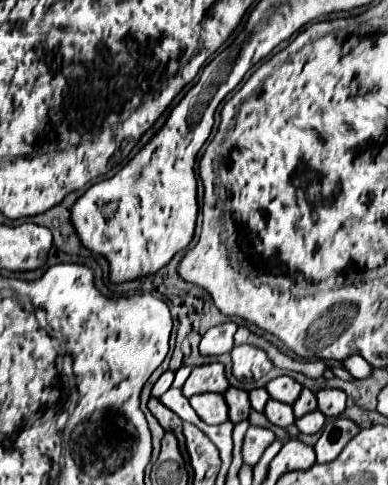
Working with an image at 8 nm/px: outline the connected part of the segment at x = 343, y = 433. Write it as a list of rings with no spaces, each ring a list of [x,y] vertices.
[[[336,417],[332,421],[328,421],[324,425],[324,431],[318,439],[318,443],[314,445],[316,451],[316,461],[318,463],[328,463],[334,461],[342,449],[346,447],[346,443],[356,437],[360,433],[360,427],[346,417]]]

